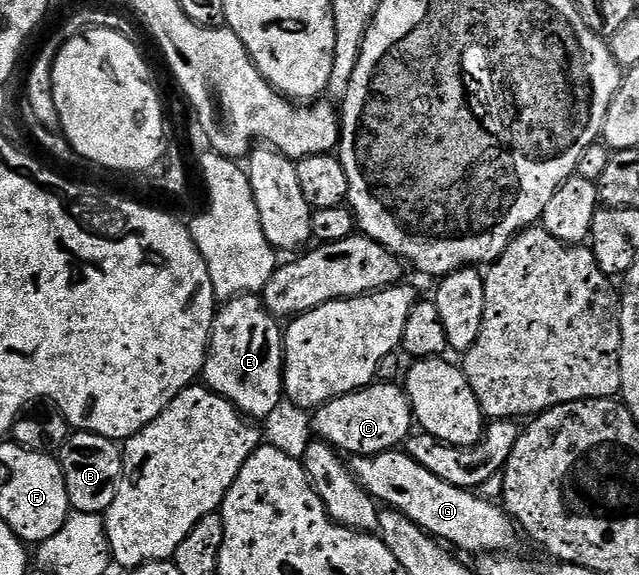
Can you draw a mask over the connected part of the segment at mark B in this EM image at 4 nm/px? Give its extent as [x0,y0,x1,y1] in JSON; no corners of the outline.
[59,431,123,516]

